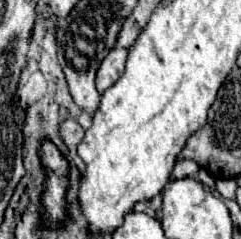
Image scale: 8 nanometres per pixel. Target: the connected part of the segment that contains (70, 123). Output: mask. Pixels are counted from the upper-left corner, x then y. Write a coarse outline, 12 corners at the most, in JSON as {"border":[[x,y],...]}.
{"border":[[67,118],[61,124],[61,138],[73,158],[85,130],[77,120]]}

